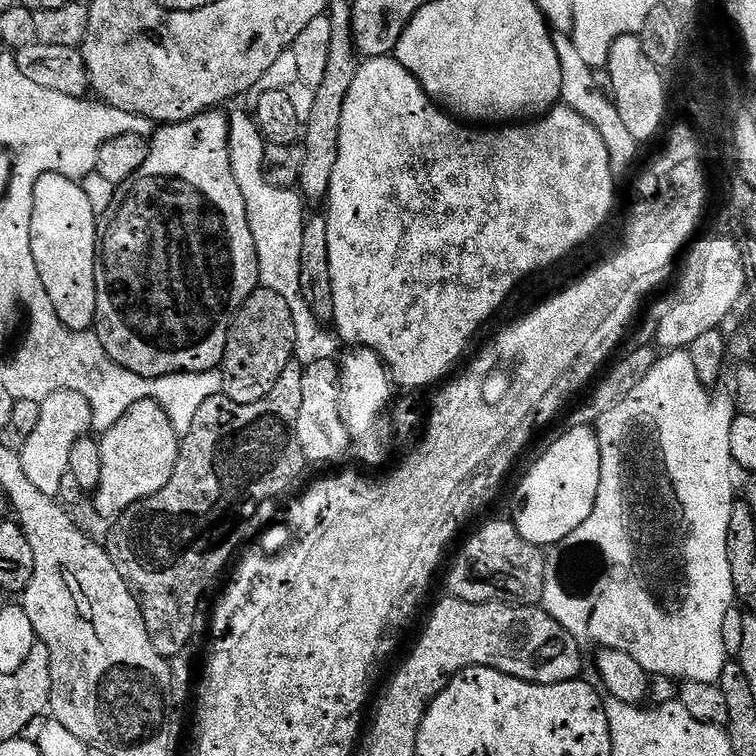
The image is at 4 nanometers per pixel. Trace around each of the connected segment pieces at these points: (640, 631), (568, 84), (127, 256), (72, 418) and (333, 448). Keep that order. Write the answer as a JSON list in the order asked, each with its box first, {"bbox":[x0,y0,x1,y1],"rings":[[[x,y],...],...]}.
[{"bbox":[544,350,738,683],"rings":[[[668,350],[657,359],[656,365],[646,374],[628,398],[610,413],[605,414],[594,425],[600,457],[602,458],[602,474],[598,482],[598,498],[594,502],[594,510],[574,534],[567,536],[561,544],[553,544],[546,552],[546,582],[544,583],[544,611],[556,619],[572,637],[581,645],[596,644],[597,649],[609,648],[622,650],[622,654],[630,654],[642,670],[653,677],[670,676],[677,682],[717,683],[722,670],[730,657],[722,642],[722,622],[726,614],[737,603],[734,581],[730,574],[730,563],[726,556],[727,530],[733,505],[737,503],[738,492],[732,489],[732,472],[734,465],[730,454],[730,426],[732,425],[734,408],[727,399],[712,400],[710,388],[703,384],[694,370],[693,359],[688,350]]]},{"bbox":[552,32,638,174],"rings":[[[557,32],[552,37],[554,50],[558,50],[558,62],[562,66],[562,90],[560,100],[563,107],[574,110],[602,134],[602,142],[606,142],[608,153],[610,154],[610,166],[613,173],[621,174],[636,160],[636,148],[638,141],[634,134],[626,127],[626,122],[622,122],[622,114],[618,114],[615,103],[610,99],[609,93],[600,89],[600,84],[596,81],[597,73],[590,66],[586,66],[578,50],[574,47],[571,35],[567,32]]]},{"bbox":[94,110,260,380],"rings":[[[213,110],[211,112],[203,112],[189,120],[183,120],[180,124],[166,124],[157,127],[150,137],[148,146],[148,157],[146,162],[142,162],[142,166],[138,166],[138,170],[126,182],[122,182],[114,194],[114,202],[110,202],[110,210],[106,210],[106,214],[99,217],[98,220],[98,251],[96,253],[96,322],[94,331],[96,337],[102,342],[102,346],[106,350],[106,354],[110,354],[112,361],[120,368],[126,370],[134,370],[134,374],[144,376],[147,380],[152,380],[156,376],[169,376],[175,372],[207,372],[216,370],[221,367],[223,362],[223,354],[226,350],[227,334],[231,330],[232,321],[236,317],[236,313],[260,283],[259,278],[259,258],[258,250],[255,248],[254,236],[251,234],[250,222],[247,220],[246,201],[242,196],[241,187],[238,186],[238,178],[234,178],[234,170],[232,169],[232,142],[230,140],[229,117],[222,114],[223,111]]]},{"bbox":[19,390,93,498],"rings":[[[62,390],[50,394],[50,398],[40,401],[42,418],[38,418],[38,426],[34,435],[28,439],[26,446],[19,453],[22,470],[26,470],[26,478],[42,490],[42,494],[53,498],[59,497],[59,487],[62,485],[63,476],[68,473],[70,466],[70,450],[80,440],[85,439],[93,431],[92,411],[74,390]]]},{"bbox":[296,359,350,465],"rings":[[[335,359],[305,367],[302,378],[302,410],[296,427],[302,454],[309,465],[332,464],[348,452],[350,437],[340,398],[340,367]]]}]

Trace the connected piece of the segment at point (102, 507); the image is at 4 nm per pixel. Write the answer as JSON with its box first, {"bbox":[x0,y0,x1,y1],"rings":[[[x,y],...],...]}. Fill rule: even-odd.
{"bbox":[94,402,181,522],"rings":[[[134,402],[134,406],[130,406],[130,410],[126,410],[126,414],[122,414],[122,418],[118,418],[118,422],[114,422],[114,426],[99,437],[102,482],[94,493],[97,514],[111,522],[130,506],[158,494],[158,490],[170,482],[170,474],[174,474],[181,439],[166,410],[162,410],[158,402]]]}

